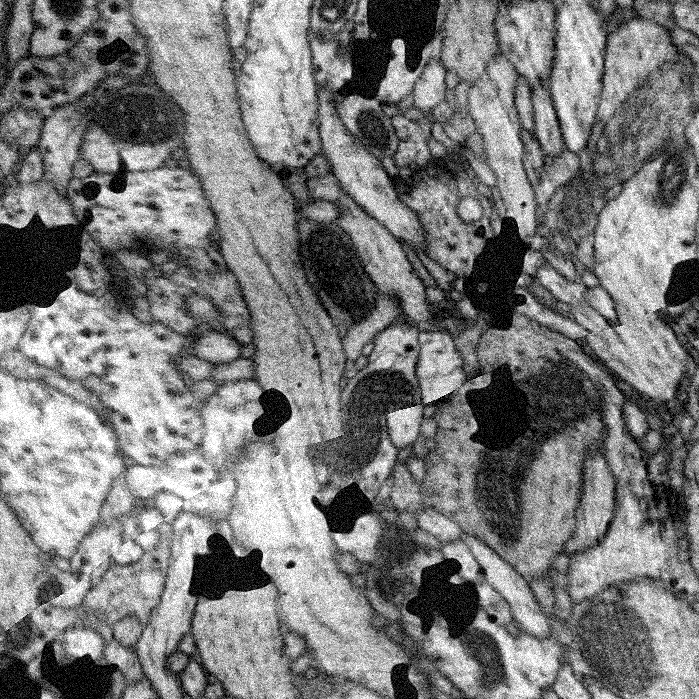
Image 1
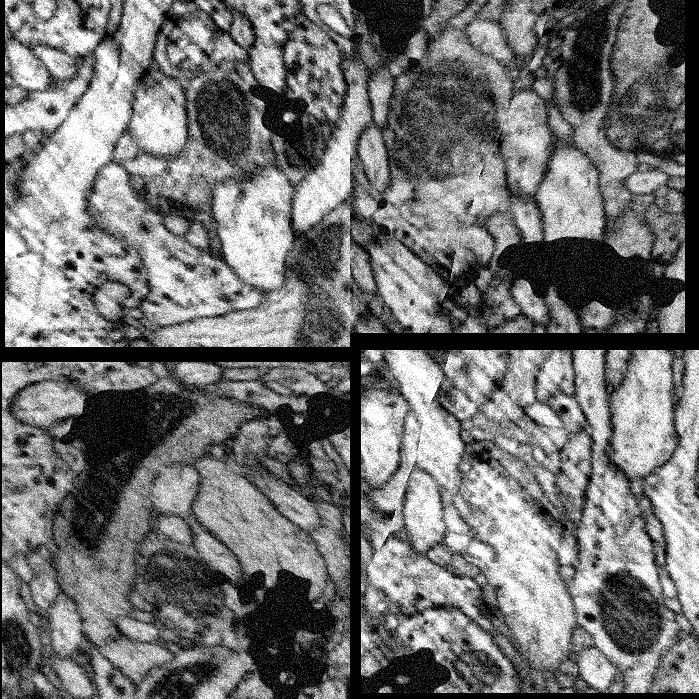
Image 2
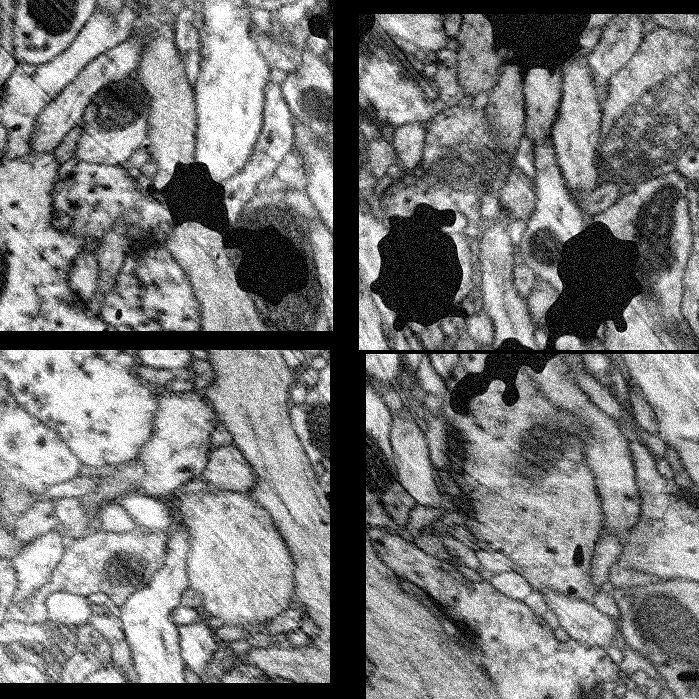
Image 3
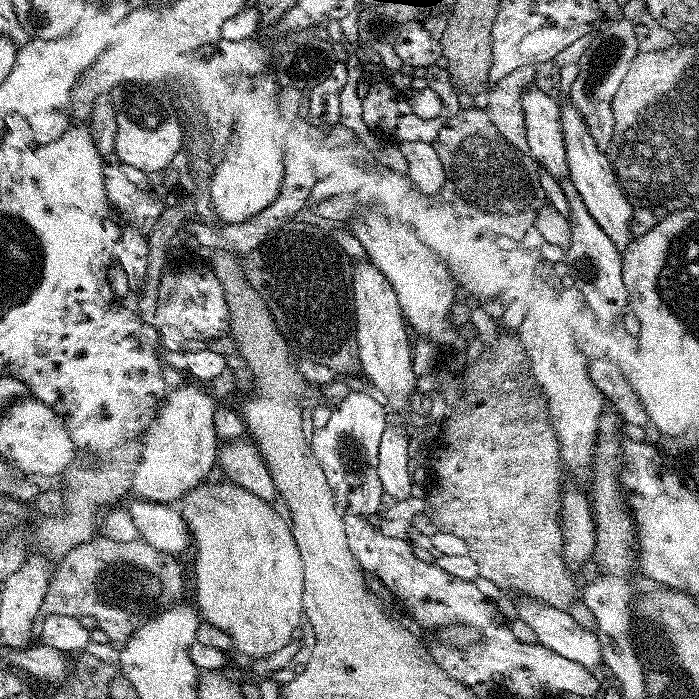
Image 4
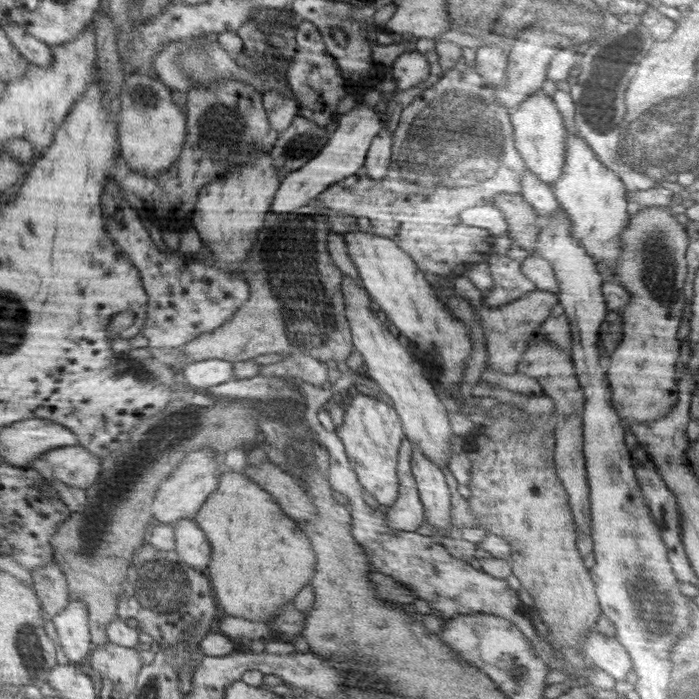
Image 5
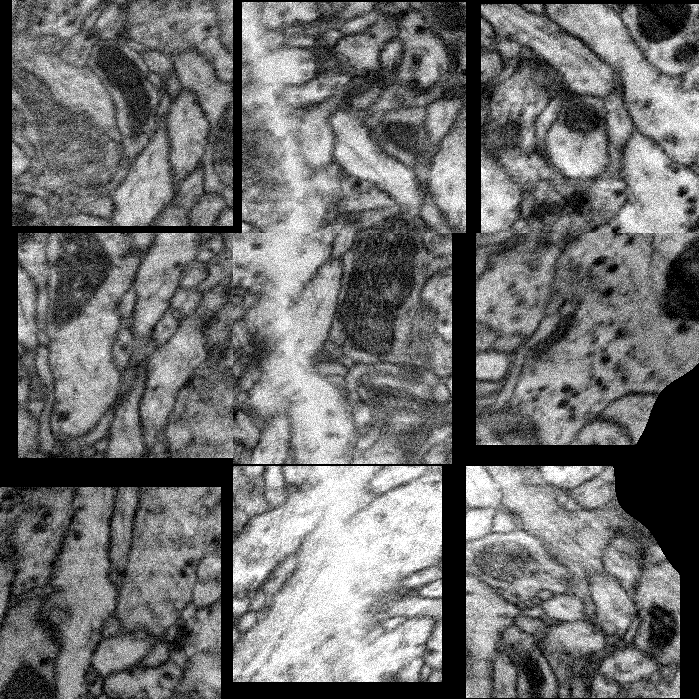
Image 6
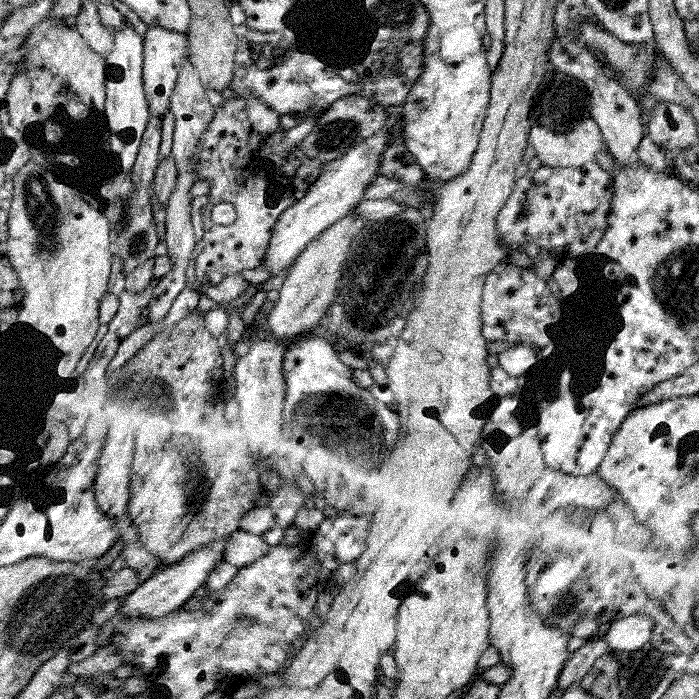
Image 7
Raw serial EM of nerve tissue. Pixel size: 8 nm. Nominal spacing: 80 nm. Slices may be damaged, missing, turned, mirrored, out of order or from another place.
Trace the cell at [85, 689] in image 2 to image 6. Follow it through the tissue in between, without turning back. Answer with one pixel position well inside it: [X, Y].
[626, 665]

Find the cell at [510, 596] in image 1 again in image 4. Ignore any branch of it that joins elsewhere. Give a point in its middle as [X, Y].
[556, 630]

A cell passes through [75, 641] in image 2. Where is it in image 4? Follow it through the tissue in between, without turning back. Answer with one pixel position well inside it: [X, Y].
[20, 596]

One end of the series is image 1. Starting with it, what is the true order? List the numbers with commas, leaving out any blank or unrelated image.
1, 7, 3, 4, 6, 5, 2

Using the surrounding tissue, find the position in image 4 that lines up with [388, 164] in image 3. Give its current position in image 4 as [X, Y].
[413, 180]

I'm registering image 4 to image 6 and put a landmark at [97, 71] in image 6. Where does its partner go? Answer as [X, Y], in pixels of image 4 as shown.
[628, 55]

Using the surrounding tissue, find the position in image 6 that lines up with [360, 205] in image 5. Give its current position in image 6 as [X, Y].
[337, 205]

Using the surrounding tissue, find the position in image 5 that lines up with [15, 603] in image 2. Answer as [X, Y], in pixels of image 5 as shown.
[27, 620]

